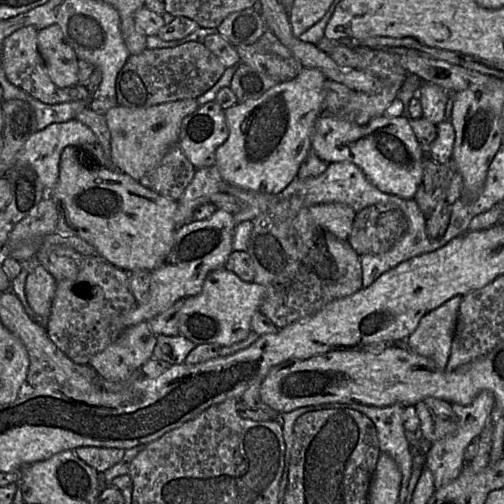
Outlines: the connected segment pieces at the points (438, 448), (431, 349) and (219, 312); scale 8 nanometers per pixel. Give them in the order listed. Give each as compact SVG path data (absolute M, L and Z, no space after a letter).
M482 391L471 404L453 404L458 416L458 426L454 432L432 443L426 455L426 467L432 472L435 489L439 489L456 479L465 465L467 447L481 434L488 419L494 415L495 399L490 391Z
M461 295L454 296L424 315L416 330L404 341L404 345L414 353L432 359L438 369L445 369L447 365L462 297Z
M225 268L215 270L206 277L198 295L184 299L179 314L179 333L195 344L233 345L250 333L252 317L260 310L265 292L264 286L245 282Z

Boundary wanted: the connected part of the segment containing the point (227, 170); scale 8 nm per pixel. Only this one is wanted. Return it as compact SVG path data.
M303 67L294 79L279 82L259 98L236 103L225 110L229 135L216 150L215 166L227 184L276 195L296 178L301 163L311 150L314 126L323 111L326 80L325 75L319 70Z

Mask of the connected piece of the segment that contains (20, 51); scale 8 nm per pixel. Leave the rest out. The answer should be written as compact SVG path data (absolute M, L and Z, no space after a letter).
M27 26L15 31L3 42L1 64L9 82L21 88L30 96L46 104L58 104L72 101L84 101L87 104L94 97L84 86L77 84L71 87L57 87L48 75L48 70L37 47L38 30L34 26Z

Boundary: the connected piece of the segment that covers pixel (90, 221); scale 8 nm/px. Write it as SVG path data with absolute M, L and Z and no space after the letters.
M66 147L62 151L58 181L50 191L58 214L55 232L82 238L94 246L105 260L127 273L134 270L152 272L163 263L173 246L175 233L179 227L177 201L142 186L115 168L87 164L75 147Z

